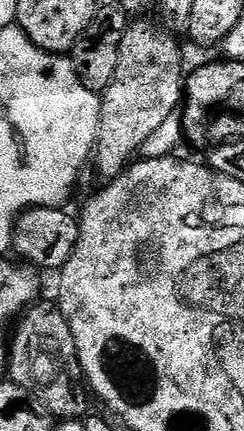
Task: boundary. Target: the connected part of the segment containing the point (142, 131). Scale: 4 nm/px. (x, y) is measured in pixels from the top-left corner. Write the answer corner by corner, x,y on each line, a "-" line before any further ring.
132,21
128,25
121,40
121,52
117,52
117,72
113,76
113,84
102,91
99,139
95,141
93,166
99,169
103,180
123,173
142,151
149,136
153,136
153,132
157,132
157,128
161,128
161,124
169,120
169,116
176,113
184,101
185,70
183,74
183,54
175,39
178,37
156,22

